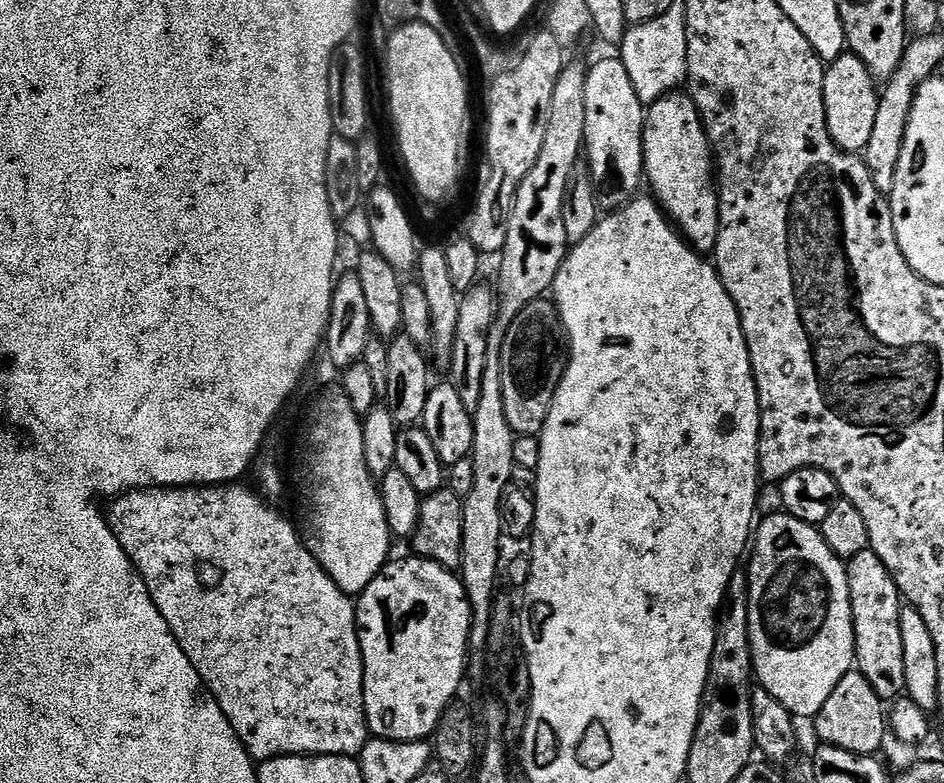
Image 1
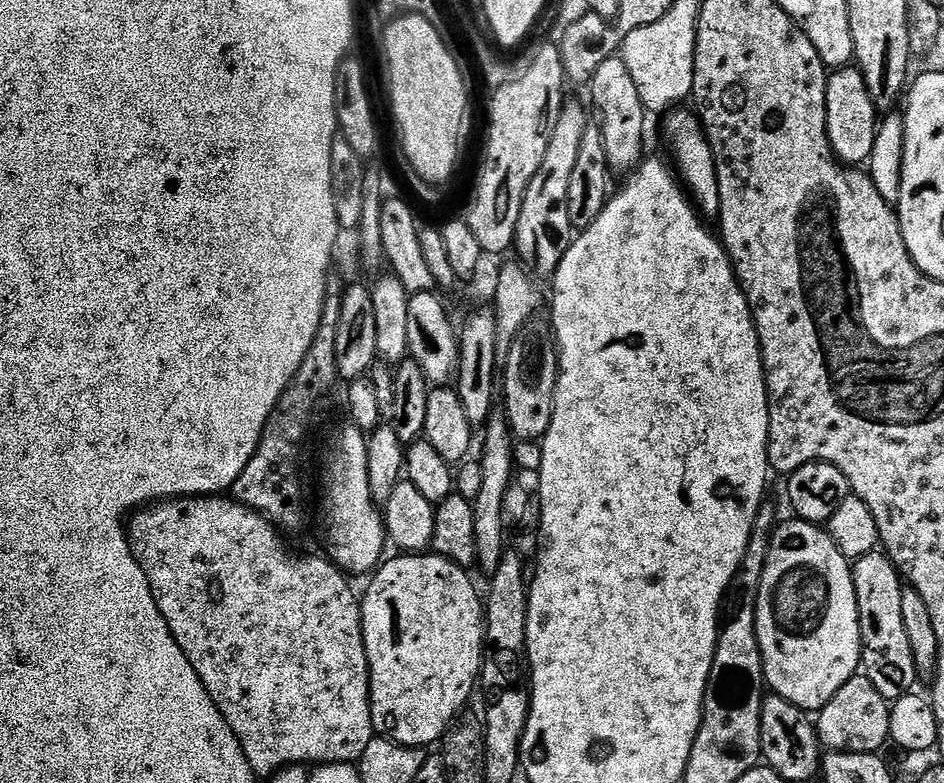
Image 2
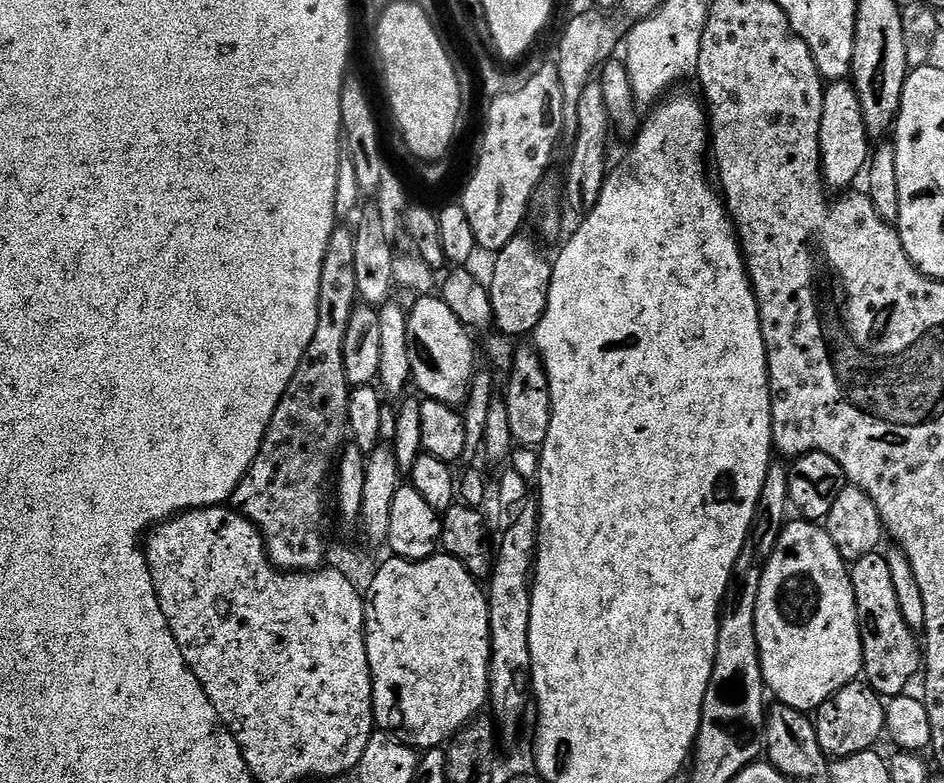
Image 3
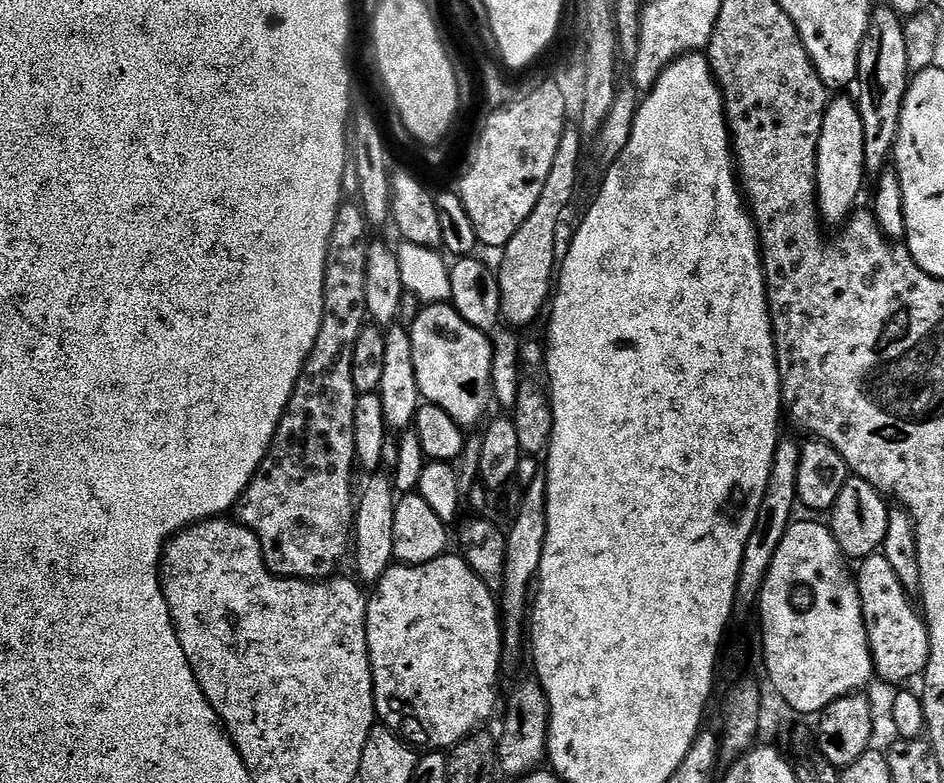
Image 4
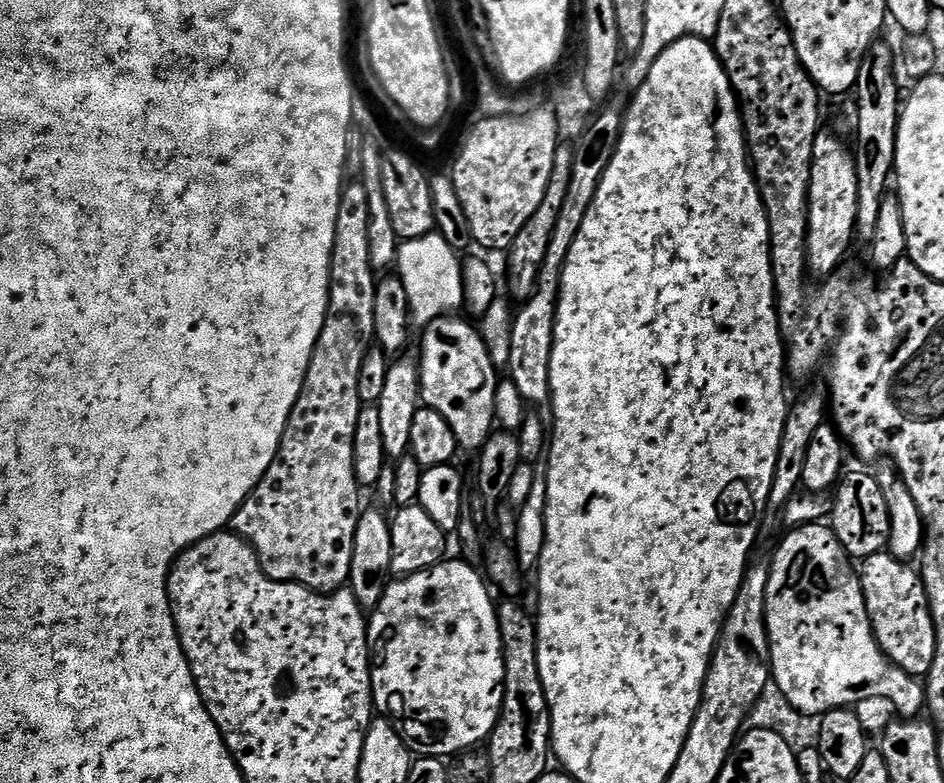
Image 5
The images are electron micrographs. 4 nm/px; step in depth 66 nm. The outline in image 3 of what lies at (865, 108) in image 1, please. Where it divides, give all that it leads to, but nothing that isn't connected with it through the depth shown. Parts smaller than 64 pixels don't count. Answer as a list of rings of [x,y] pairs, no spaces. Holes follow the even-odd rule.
[[[848,80],[829,83],[824,89],[820,123],[820,171],[829,189],[848,190],[859,176],[861,179],[870,160],[868,143],[870,143],[870,137],[865,130],[862,106],[855,87]]]

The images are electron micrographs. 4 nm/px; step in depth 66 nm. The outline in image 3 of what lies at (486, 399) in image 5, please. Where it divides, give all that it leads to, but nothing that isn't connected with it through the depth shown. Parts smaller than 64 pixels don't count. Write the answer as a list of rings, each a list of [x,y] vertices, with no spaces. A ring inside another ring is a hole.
[[[424,294],[415,300],[413,308],[407,313],[411,379],[427,399],[449,407],[461,407],[467,401],[471,379],[476,372],[476,350],[471,333],[441,297]]]

